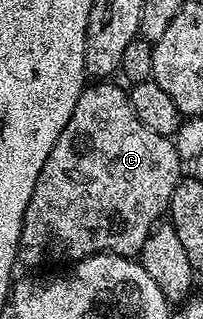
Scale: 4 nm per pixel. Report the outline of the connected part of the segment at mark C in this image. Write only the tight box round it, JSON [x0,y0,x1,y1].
[18,80,182,266]

